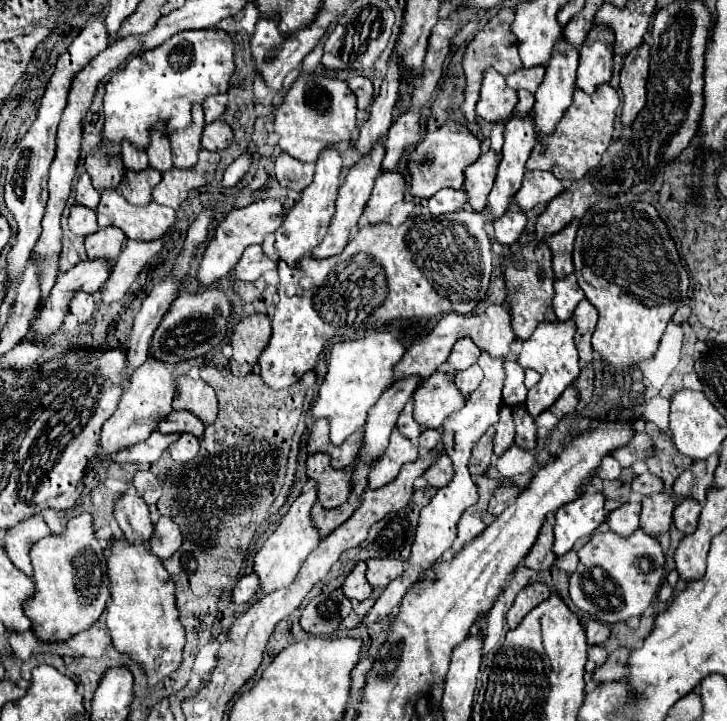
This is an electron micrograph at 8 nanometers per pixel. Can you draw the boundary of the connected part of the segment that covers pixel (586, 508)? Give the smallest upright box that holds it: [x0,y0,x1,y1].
[554,493,606,557]

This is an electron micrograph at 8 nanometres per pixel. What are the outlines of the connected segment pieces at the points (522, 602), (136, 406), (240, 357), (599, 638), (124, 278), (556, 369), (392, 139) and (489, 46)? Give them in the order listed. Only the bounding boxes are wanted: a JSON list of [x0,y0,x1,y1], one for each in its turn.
[[506,583,552,629],[96,359,176,461],[230,313,270,377],[586,621,610,645],[100,233,170,303],[518,317,580,417],[382,111,420,171],[462,7,522,121]]

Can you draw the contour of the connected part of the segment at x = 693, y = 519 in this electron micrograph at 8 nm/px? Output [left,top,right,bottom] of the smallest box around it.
[674,499,700,535]

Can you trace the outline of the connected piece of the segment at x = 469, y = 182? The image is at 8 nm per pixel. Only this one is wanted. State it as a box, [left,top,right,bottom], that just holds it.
[464,151,500,211]

